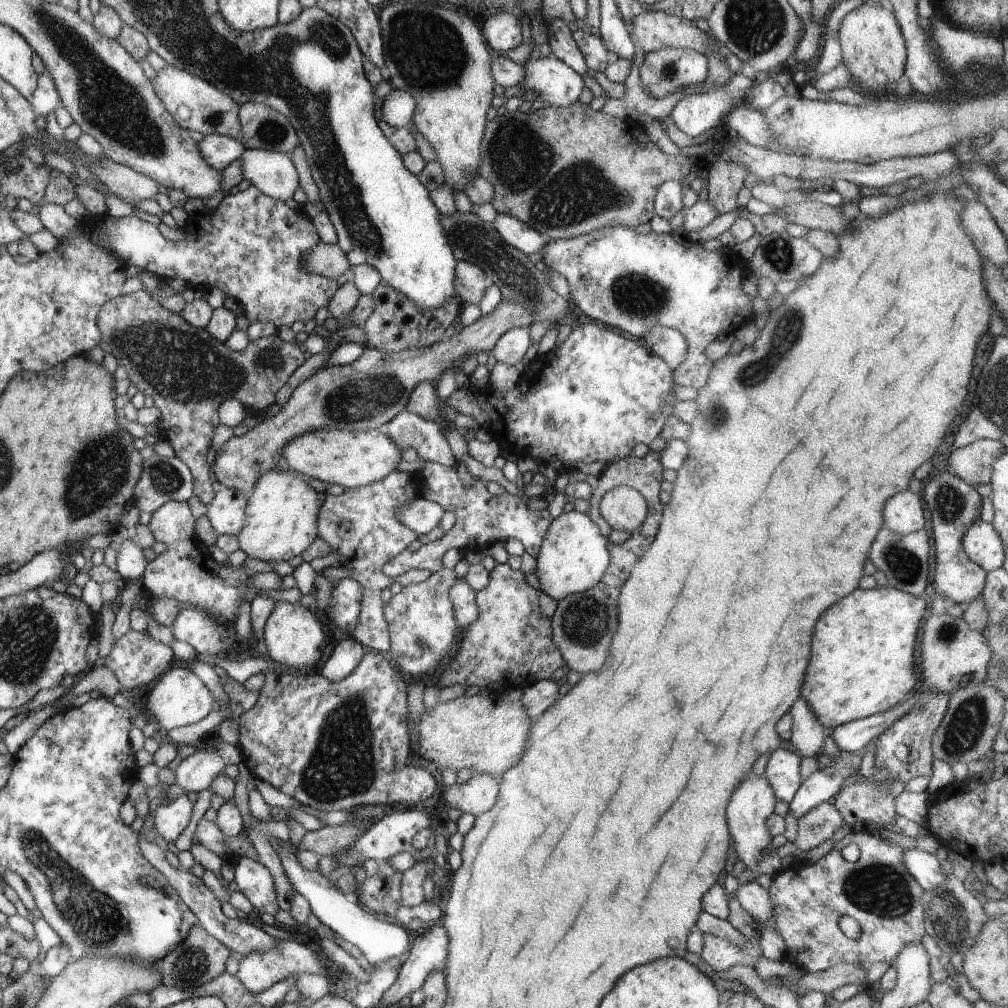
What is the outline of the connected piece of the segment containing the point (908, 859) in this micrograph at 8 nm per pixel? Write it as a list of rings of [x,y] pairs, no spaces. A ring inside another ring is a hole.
[[[918,847],[904,849],[902,860],[906,870],[924,890],[940,886],[948,878],[942,873],[942,865],[936,855]]]

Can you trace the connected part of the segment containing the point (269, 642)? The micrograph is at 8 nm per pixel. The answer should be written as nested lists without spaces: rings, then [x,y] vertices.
[[[278,601],[262,632],[268,651],[267,658],[276,663],[292,666],[295,670],[312,671],[326,648],[326,632],[322,625],[318,614],[310,607],[303,606],[300,601]]]

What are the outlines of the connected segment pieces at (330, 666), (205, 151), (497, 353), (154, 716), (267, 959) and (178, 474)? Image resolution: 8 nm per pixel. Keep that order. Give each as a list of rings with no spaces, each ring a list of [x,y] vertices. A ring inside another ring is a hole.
[[[348,636],[336,645],[333,654],[324,662],[320,674],[330,681],[341,681],[361,664],[366,651],[362,643]]]
[[[206,135],[198,143],[198,148],[208,166],[219,173],[235,160],[239,160],[246,150],[245,145],[238,139],[222,135]]]
[[[528,326],[514,327],[505,332],[492,349],[496,362],[507,365],[520,363],[532,344],[528,333]]]
[[[174,666],[154,683],[147,702],[147,718],[155,722],[159,735],[165,735],[172,729],[197,723],[208,716],[212,708],[218,707],[214,706],[214,698],[202,680],[188,668]]]
[[[278,941],[274,948],[266,952],[254,951],[245,957],[239,957],[239,969],[235,974],[249,991],[261,993],[273,987],[277,982],[283,981],[294,973],[324,974],[330,966],[331,960],[318,950],[295,941]]]
[[[154,454],[143,462],[141,478],[134,489],[138,510],[152,514],[168,501],[187,501],[193,496],[193,476],[180,457]]]

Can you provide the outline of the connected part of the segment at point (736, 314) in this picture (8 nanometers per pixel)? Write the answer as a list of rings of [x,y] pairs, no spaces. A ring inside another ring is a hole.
[[[606,227],[574,238],[550,240],[541,251],[545,266],[560,272],[568,281],[570,299],[582,317],[604,324],[610,330],[618,328],[638,337],[656,325],[679,330],[687,340],[687,355],[684,362],[673,369],[673,377],[681,388],[698,390],[706,384],[713,365],[705,355],[705,348],[715,338],[726,336],[752,321],[754,316],[750,295],[740,288],[745,263],[726,246],[706,251],[702,245],[693,241],[678,244],[668,233],[651,231],[641,235],[630,227]]]

